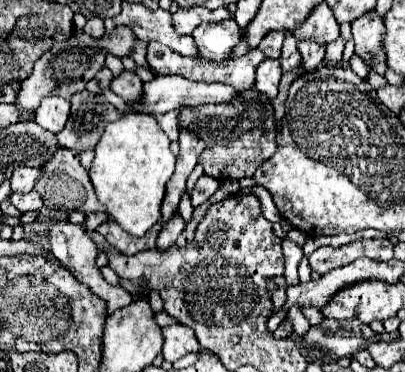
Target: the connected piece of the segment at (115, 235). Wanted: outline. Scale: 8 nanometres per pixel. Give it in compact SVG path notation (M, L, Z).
M110 218L110 220L106 220L104 224L100 224L100 226L96 228L96 232L102 234L102 236L106 238L106 242L108 242L112 248L116 248L118 252L132 256L132 254L138 254L138 252L142 252L142 250L152 250L152 248L156 248L156 238L158 238L160 228L162 228L162 226L156 224L156 226L152 226L142 238L136 238L136 236L130 236L128 232L124 232L124 230Z

